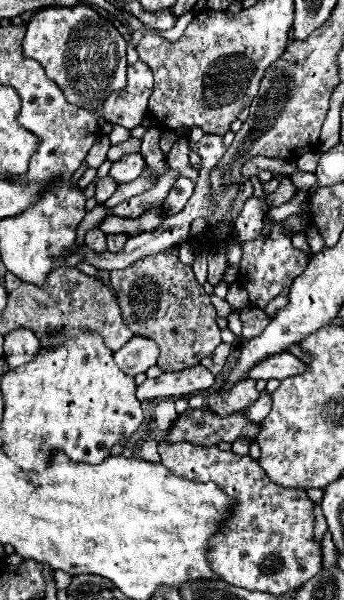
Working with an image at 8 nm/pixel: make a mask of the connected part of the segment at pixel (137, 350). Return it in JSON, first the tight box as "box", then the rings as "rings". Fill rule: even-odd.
{"box":[114,337,158,377],"rings":[[[132,337],[120,351],[114,353],[116,365],[130,377],[136,377],[138,373],[144,373],[148,367],[156,365],[156,359],[158,347],[146,337]]]}

